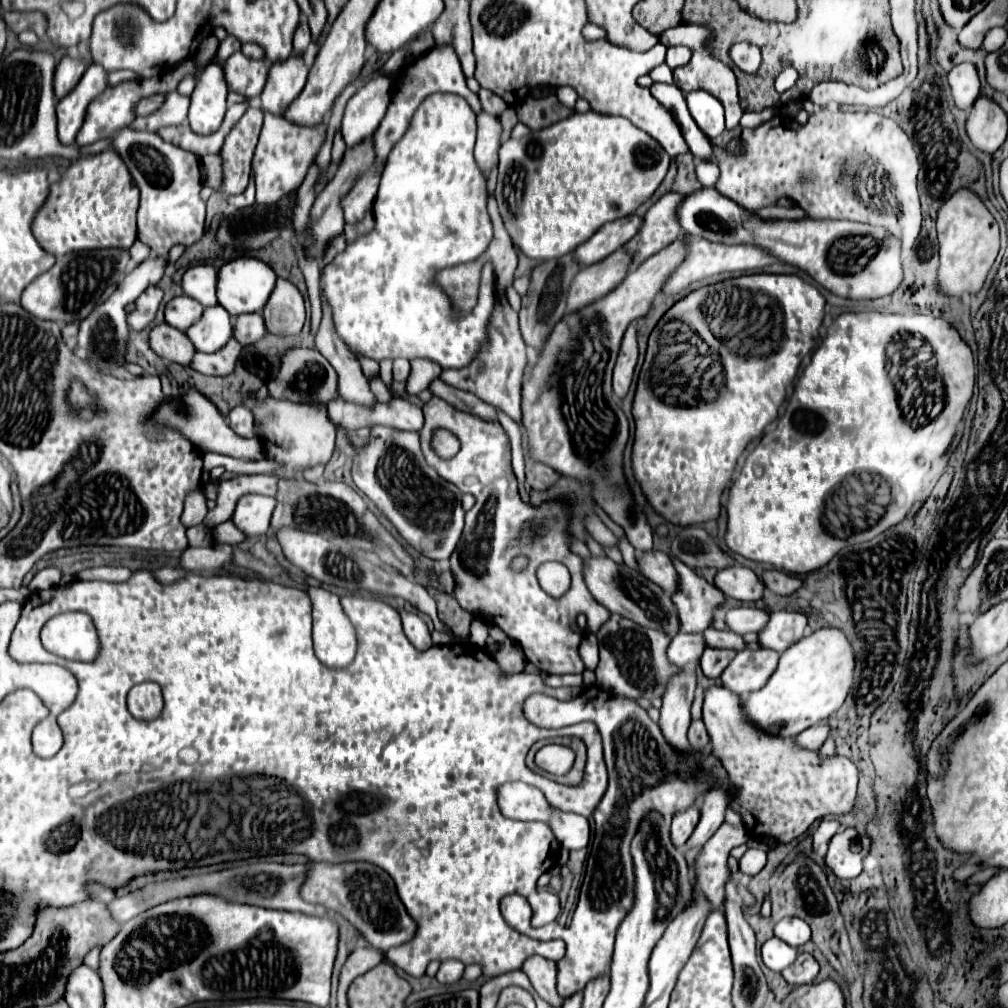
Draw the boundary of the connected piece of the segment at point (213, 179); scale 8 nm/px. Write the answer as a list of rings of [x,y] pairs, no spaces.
[[[206,155],[202,157],[202,181],[212,189],[220,187],[222,169],[220,169],[220,155]]]

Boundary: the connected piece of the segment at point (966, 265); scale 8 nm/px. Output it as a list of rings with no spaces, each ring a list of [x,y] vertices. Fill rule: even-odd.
[[[962,189],[956,191],[938,211],[938,241],[940,241],[940,267],[936,271],[936,293],[942,297],[960,299],[964,293],[976,295],[986,281],[988,271],[1000,249],[998,223],[988,213],[976,193]]]

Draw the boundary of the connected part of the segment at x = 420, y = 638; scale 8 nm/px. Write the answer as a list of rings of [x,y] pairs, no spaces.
[[[398,609],[398,613],[402,617],[402,627],[404,627],[404,633],[410,639],[410,643],[416,649],[428,649],[428,647],[432,647],[432,637],[430,637],[428,625],[416,613],[410,613],[406,609]]]

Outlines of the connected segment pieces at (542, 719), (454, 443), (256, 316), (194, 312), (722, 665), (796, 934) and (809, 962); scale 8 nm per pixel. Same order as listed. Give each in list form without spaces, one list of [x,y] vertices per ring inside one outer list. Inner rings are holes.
[[[530,695],[524,713],[528,721],[546,729],[574,725],[574,705],[570,705],[570,701],[556,701],[548,695]]]
[[[436,431],[434,439],[432,439],[432,447],[436,449],[436,453],[444,459],[456,455],[456,451],[460,449],[460,443],[454,435],[450,435],[448,431]]]
[[[252,313],[252,315],[240,315],[234,327],[234,337],[244,343],[244,345],[252,345],[256,341],[260,341],[266,335],[266,325],[260,313]]]
[[[188,295],[174,297],[166,303],[166,323],[180,331],[188,331],[188,327],[192,327],[202,317],[202,313],[204,307]]]
[[[704,649],[704,655],[700,659],[700,667],[704,671],[706,677],[710,679],[718,679],[720,673],[728,667],[728,663],[736,657],[736,651],[732,649]]]
[[[784,917],[774,925],[774,935],[782,941],[786,941],[790,947],[802,947],[806,941],[810,941],[810,927],[806,921],[798,917]]]
[[[800,953],[798,959],[794,961],[794,965],[790,965],[782,973],[782,977],[794,987],[814,983],[816,975],[818,975],[818,963],[816,963],[816,959],[810,953]]]

